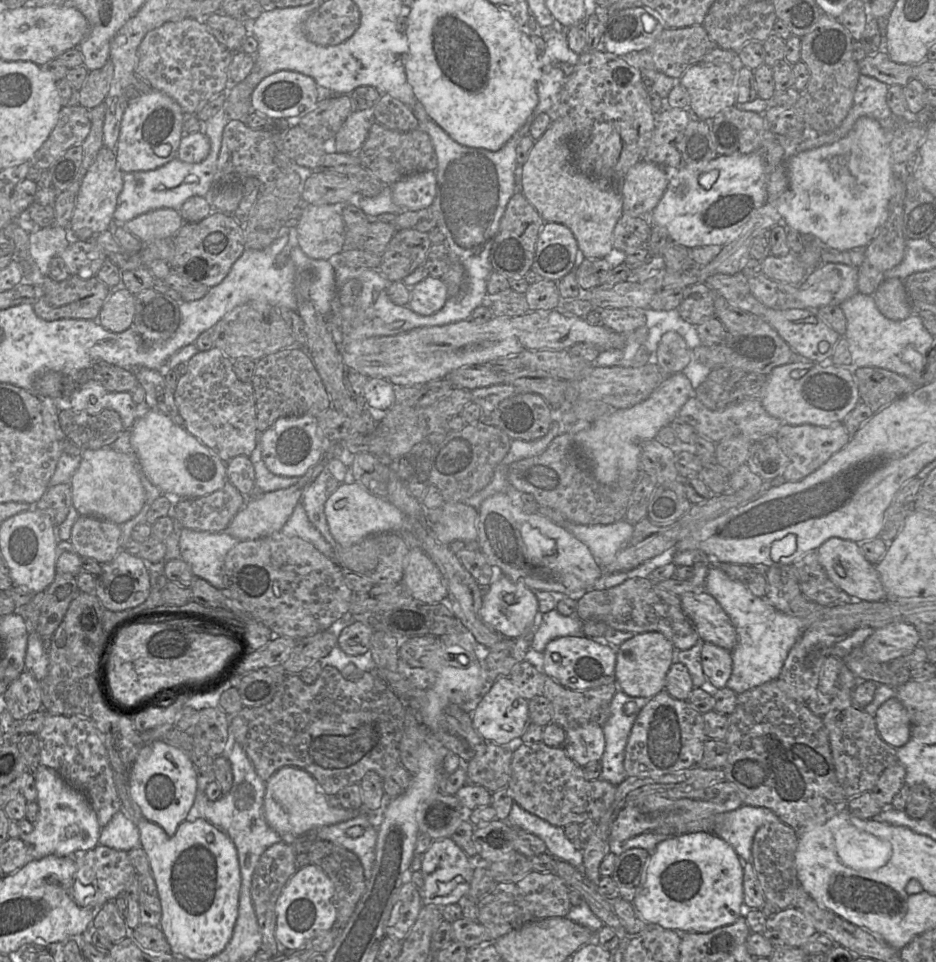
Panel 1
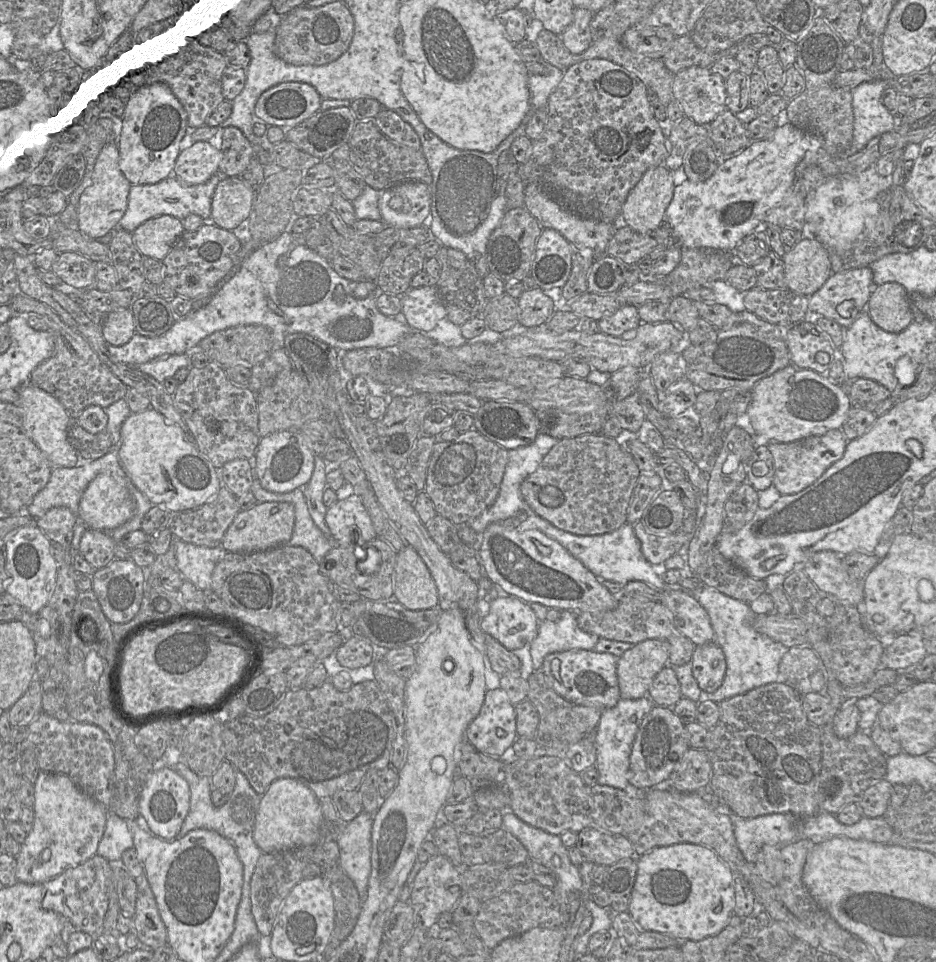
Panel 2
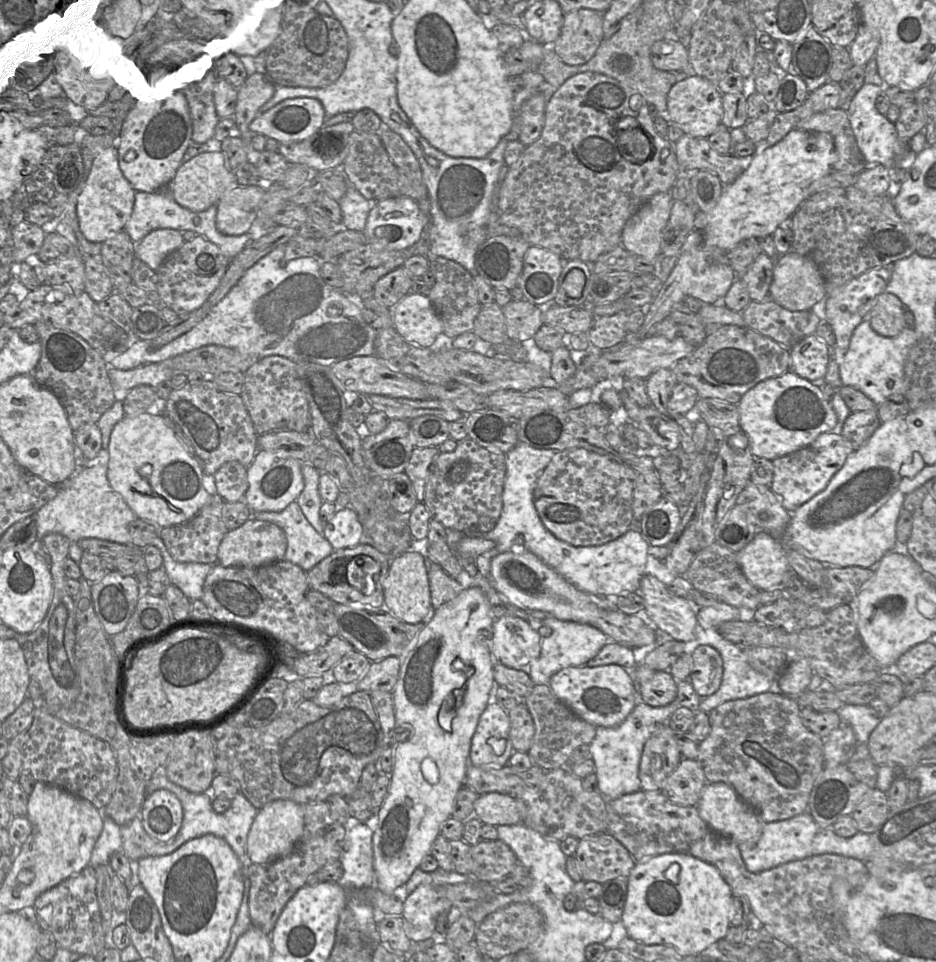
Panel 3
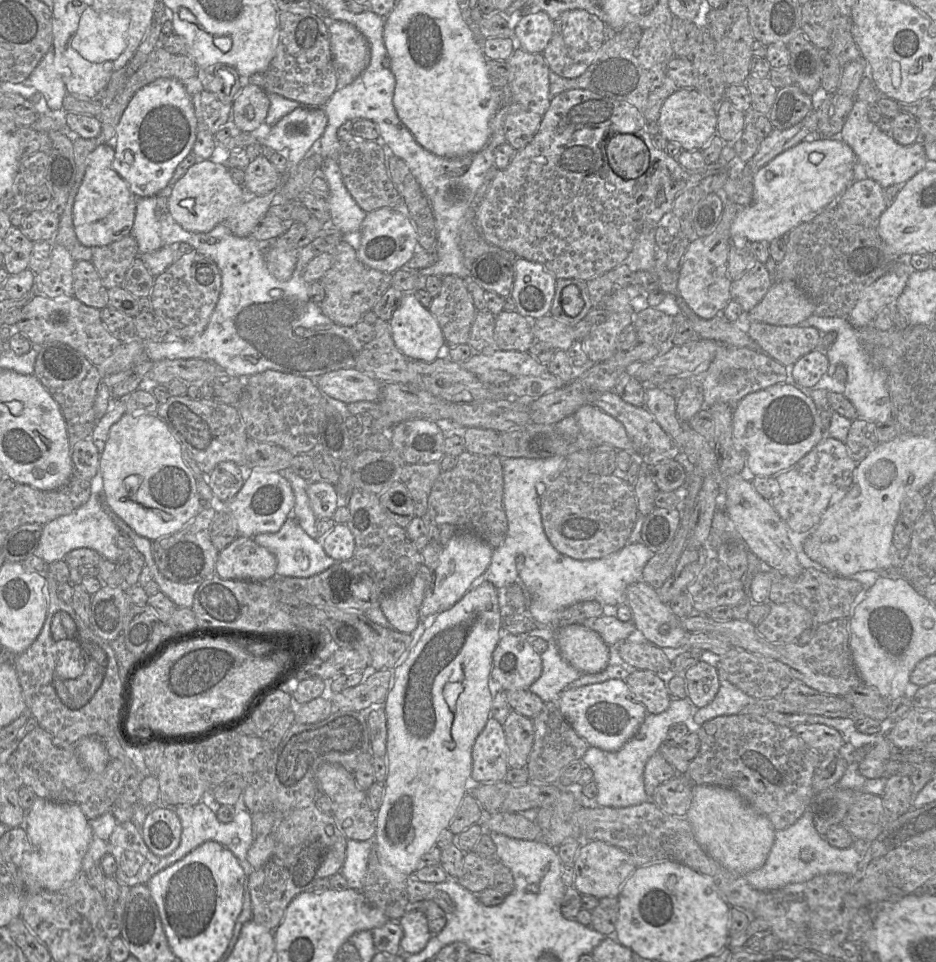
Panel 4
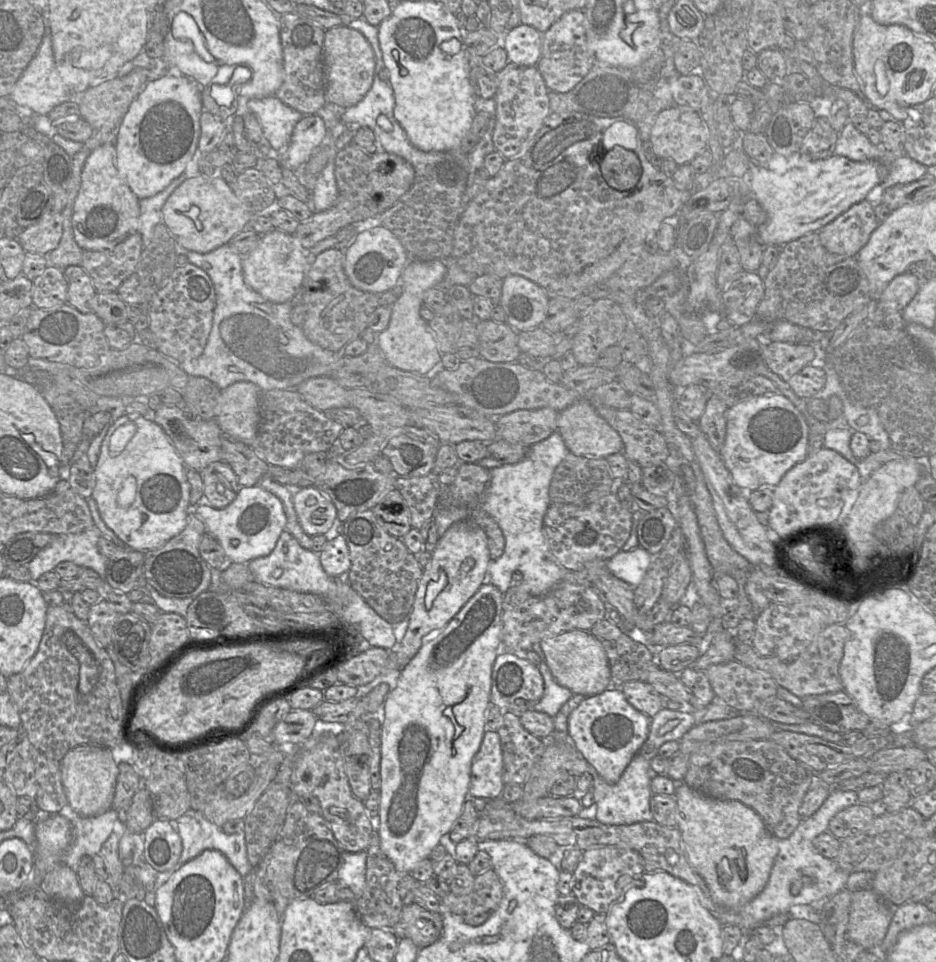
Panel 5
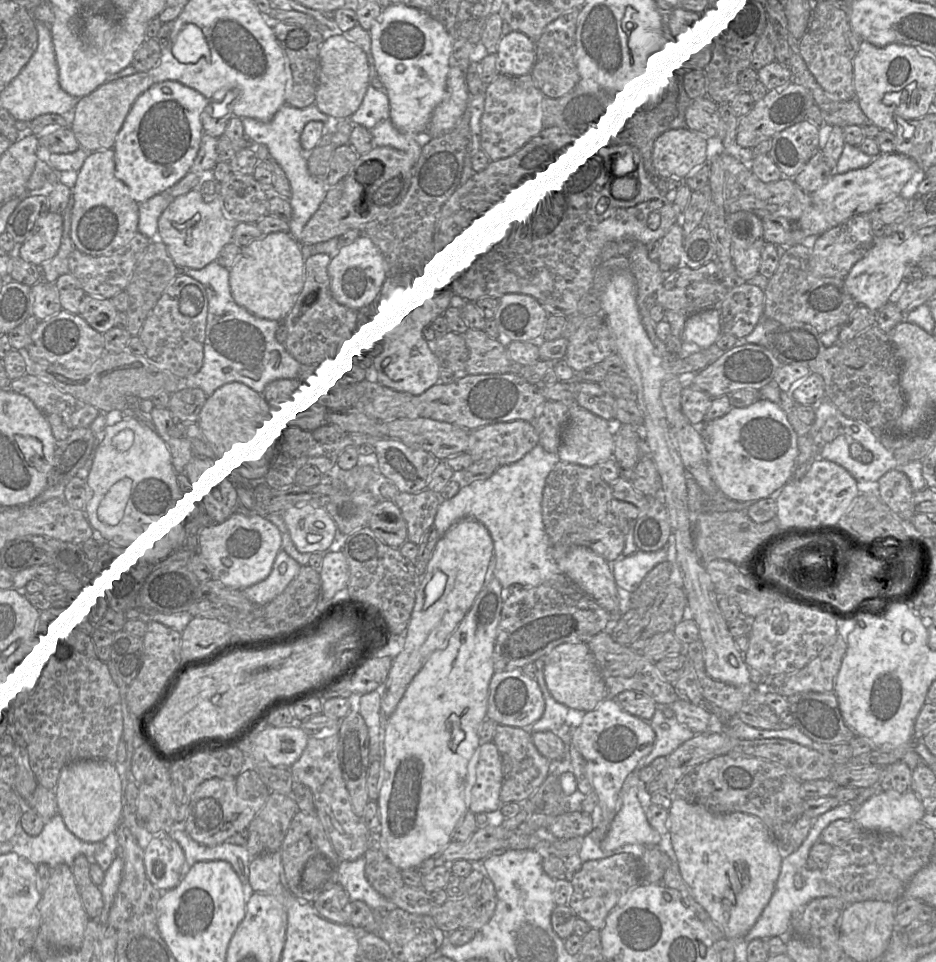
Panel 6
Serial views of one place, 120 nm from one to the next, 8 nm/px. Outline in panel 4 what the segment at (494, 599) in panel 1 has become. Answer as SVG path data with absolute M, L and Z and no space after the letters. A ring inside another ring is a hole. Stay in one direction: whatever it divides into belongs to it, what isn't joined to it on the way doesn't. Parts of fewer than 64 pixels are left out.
M503 633L492 655L492 683L497 690L528 689L542 673L542 658L526 635Z

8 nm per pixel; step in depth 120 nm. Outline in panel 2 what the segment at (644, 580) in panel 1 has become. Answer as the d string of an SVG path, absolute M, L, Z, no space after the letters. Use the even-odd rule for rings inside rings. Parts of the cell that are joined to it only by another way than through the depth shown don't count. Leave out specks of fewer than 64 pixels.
M630 581L613 597L617 600L614 610L577 614L578 625L584 631L600 638L622 641L632 645L647 639L663 639L670 645L669 665L682 666L691 662L696 645L675 627L669 609L661 602L661 593L640 581Z

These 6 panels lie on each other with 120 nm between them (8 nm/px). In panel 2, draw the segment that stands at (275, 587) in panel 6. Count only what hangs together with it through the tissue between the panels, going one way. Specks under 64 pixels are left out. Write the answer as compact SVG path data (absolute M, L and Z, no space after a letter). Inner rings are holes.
M256 477L251 492L258 503L289 502L294 506L294 527L288 544L305 548L317 562L320 562L333 547L333 542L313 522L304 499L303 487L283 493L271 492L264 489Z

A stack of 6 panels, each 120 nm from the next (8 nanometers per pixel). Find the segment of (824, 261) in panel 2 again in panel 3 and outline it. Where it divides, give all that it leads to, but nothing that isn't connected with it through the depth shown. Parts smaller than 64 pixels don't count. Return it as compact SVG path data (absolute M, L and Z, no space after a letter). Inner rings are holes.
M792 250L775 260L769 298L790 311L812 310L827 294L818 265Z

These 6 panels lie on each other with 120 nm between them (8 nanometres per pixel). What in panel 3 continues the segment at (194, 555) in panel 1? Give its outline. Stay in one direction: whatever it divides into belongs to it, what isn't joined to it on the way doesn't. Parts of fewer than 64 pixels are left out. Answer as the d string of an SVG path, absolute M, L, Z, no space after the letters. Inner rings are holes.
M161 538L152 540L151 545L157 547L162 555L163 566L170 584L178 587L190 601L201 599L204 581L213 565L176 562L170 556Z

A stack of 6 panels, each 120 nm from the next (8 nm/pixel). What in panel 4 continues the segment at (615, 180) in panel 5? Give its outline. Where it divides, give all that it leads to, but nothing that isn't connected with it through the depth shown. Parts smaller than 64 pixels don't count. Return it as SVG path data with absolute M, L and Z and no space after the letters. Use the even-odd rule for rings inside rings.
M632 133L612 134L606 153L611 169L624 179L636 179L649 167L650 156L646 144Z

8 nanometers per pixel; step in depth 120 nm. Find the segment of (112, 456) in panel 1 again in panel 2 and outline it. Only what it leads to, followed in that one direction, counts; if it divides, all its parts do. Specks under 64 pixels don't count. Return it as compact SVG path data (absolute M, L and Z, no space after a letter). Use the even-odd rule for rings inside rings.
M103 472L84 490L78 518L87 528L110 532L127 522L135 509L135 502L126 485Z

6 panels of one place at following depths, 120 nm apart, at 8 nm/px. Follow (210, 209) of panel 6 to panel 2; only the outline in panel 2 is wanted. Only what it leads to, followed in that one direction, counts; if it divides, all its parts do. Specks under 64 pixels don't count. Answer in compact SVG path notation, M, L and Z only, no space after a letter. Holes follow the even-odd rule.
M196 141L180 151L172 176L187 185L205 183L219 173L222 154L209 141Z

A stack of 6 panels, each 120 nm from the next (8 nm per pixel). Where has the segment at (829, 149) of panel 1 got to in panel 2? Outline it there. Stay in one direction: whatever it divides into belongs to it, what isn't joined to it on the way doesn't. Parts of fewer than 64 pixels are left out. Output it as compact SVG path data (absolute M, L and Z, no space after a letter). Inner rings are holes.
M872 163L858 175L841 175L827 179L820 184L808 198L804 220L810 231L828 249L849 248L864 228L862 204L874 200L880 192L888 191L891 178L882 177Z

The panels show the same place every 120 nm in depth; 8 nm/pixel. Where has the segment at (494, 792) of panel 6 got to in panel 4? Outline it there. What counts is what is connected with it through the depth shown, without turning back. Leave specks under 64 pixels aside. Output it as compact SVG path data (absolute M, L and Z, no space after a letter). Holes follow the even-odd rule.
M489 717L473 745L471 782L481 784L503 781L509 769L507 759L508 747L503 726Z

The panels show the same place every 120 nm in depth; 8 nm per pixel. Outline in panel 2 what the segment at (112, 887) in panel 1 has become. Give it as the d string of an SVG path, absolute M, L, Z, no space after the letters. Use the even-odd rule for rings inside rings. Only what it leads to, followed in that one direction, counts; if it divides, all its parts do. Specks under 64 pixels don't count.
M96 854L76 867L69 868L59 878L45 882L43 907L62 914L75 930L93 938L101 937L101 928L108 908L108 887L113 881L113 868L104 857Z

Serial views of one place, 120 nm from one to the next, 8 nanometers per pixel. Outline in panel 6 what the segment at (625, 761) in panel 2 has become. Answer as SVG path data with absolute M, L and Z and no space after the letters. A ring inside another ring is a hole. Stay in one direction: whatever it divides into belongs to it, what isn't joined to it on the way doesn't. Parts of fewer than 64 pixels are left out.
M657 707L650 725L655 732L655 743L652 751L642 759L640 767L651 765L657 757L668 757L684 742L695 734L676 717L666 718L663 711ZM631 786L607 834L600 842L604 857L626 851L641 861L645 848L658 847L661 841L661 835L648 822L646 810L638 798L637 786Z

